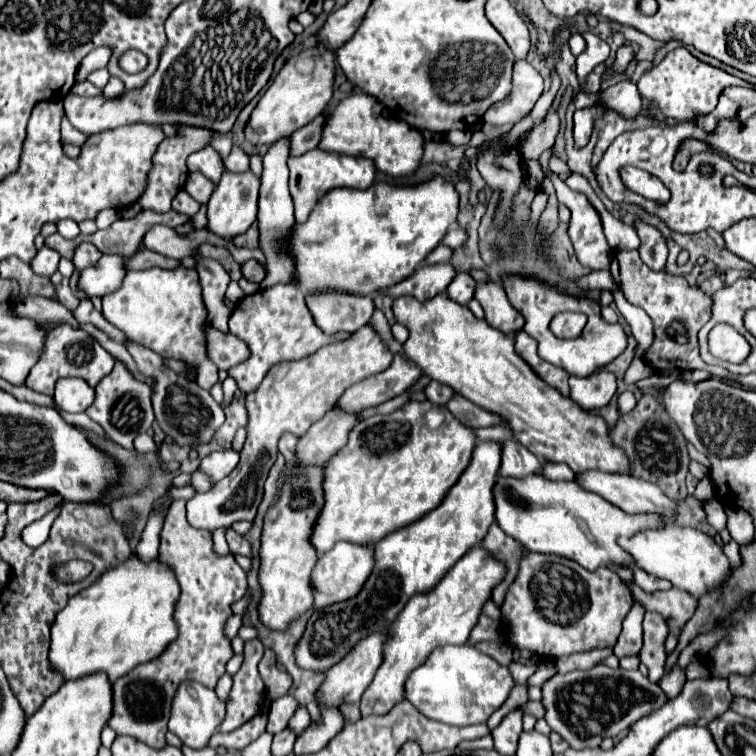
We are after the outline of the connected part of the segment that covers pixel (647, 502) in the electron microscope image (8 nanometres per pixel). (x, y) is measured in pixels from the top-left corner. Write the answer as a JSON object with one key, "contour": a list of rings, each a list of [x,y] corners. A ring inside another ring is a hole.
{"contour":[[[579,472],[575,474],[575,482],[629,514],[661,512],[671,520],[675,518],[675,502],[669,500],[657,484],[617,472]]]}

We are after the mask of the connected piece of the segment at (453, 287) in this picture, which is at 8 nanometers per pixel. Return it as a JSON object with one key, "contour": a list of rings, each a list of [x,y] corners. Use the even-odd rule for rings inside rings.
{"contour":[[[459,272],[453,282],[447,286],[447,296],[459,304],[467,304],[477,288],[477,280],[469,272]]]}

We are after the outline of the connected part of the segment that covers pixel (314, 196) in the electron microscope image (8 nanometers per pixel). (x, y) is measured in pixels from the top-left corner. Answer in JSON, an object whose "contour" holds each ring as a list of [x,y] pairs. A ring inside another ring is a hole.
{"contour":[[[313,150],[313,152],[305,152],[303,156],[289,158],[287,164],[289,164],[289,192],[295,204],[295,220],[299,224],[303,224],[309,218],[313,208],[321,202],[321,198],[329,190],[341,186],[369,188],[375,182],[375,174],[377,174],[377,168],[369,158],[353,158],[353,156],[333,154],[323,150]]]}

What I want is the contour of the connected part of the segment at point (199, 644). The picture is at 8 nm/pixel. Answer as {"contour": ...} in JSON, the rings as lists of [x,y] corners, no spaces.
{"contour":[[[175,500],[165,516],[157,560],[173,570],[181,588],[173,612],[179,636],[169,642],[169,648],[165,648],[161,656],[139,664],[133,672],[113,682],[113,712],[107,722],[117,734],[129,734],[151,748],[165,746],[169,706],[179,682],[195,680],[213,690],[225,674],[225,664],[233,656],[233,650],[223,634],[223,624],[231,616],[231,602],[243,598],[247,590],[245,570],[235,558],[231,554],[223,558],[215,556],[211,532],[197,530],[187,522],[185,500]]]}

